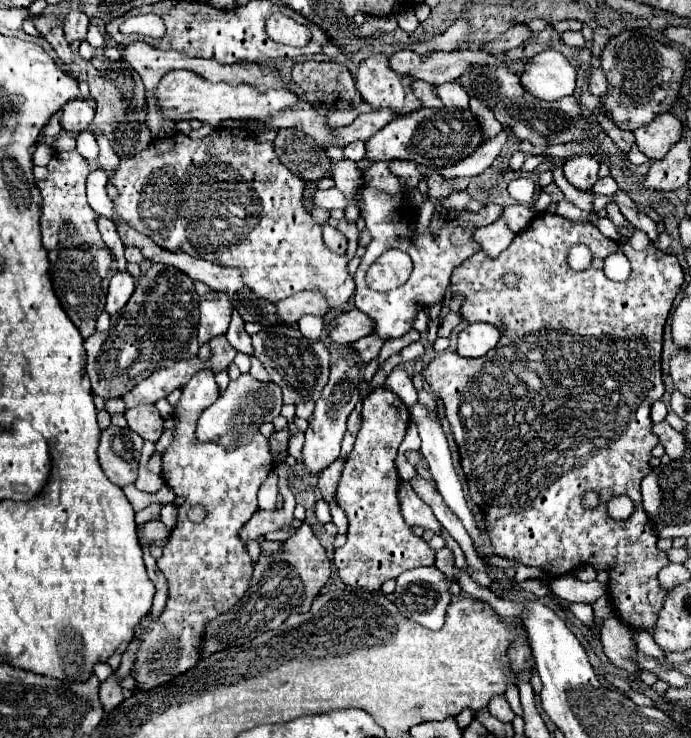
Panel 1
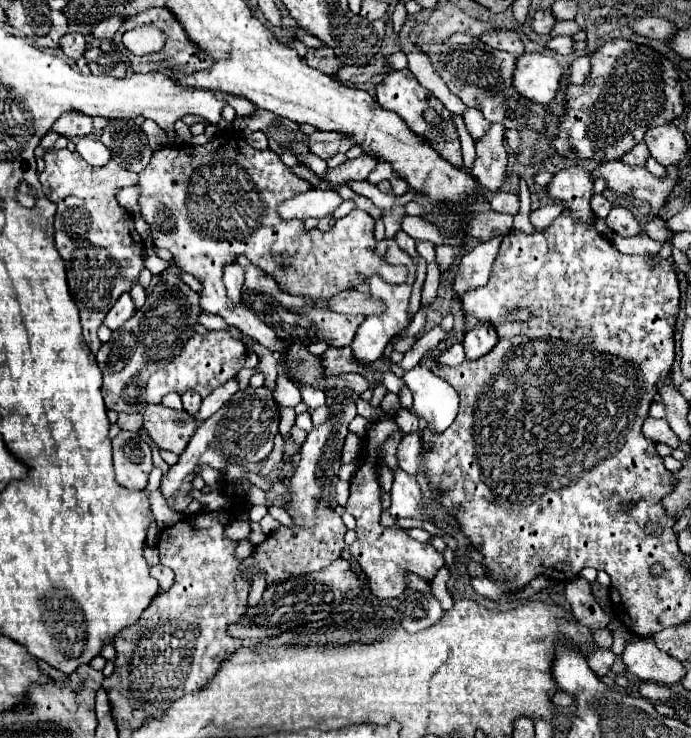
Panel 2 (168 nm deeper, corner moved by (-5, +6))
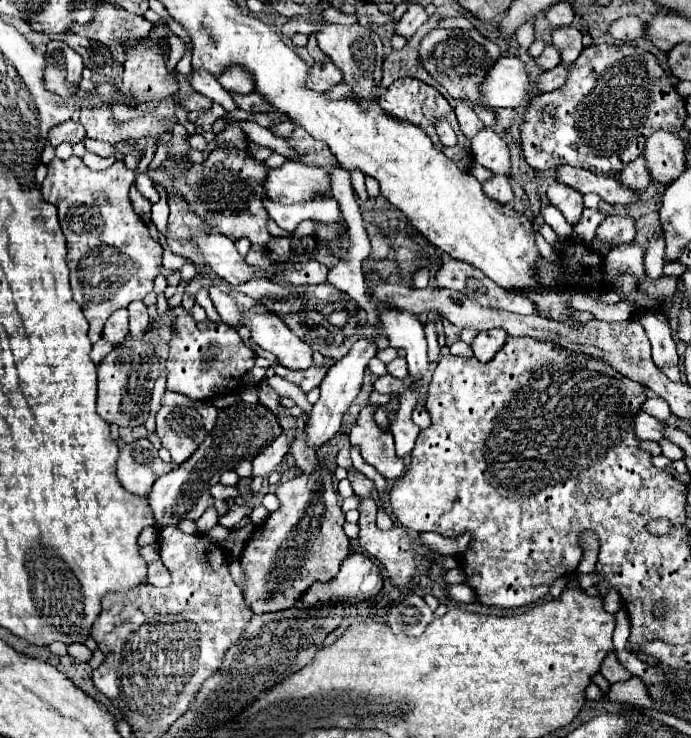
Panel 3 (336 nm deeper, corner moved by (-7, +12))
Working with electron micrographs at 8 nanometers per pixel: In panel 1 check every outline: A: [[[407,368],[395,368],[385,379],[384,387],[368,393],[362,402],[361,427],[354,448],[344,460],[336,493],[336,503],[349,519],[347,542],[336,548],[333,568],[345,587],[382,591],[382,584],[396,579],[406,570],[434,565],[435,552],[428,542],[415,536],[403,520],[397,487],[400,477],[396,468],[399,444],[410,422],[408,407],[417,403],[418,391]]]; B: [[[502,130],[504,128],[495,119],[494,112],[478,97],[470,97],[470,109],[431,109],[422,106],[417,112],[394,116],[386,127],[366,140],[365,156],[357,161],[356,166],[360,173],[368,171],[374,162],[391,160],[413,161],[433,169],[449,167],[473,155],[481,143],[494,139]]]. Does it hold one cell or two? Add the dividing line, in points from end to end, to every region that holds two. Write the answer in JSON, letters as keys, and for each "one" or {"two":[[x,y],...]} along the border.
{"A":{"two":[[383,387],[387,387],[392,391],[407,407]]},"B":{"two":[[470,108],[481,129],[482,142]]}}

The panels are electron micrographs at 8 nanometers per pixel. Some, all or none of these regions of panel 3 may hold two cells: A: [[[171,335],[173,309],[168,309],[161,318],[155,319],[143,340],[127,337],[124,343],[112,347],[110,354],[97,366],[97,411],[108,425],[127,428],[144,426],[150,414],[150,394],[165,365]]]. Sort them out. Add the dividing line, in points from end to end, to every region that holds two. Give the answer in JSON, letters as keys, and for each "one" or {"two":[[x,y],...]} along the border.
{"A":"one"}

